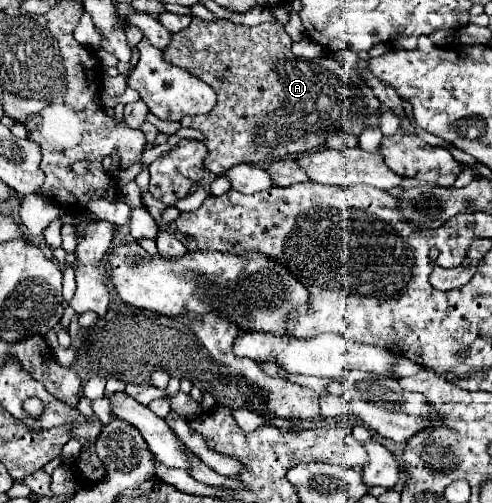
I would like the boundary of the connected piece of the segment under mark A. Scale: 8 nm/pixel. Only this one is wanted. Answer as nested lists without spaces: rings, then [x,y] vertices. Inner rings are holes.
[[[192,18],[190,26],[172,34],[172,40],[170,44],[166,46],[164,50],[164,60],[172,66],[178,66],[178,68],[184,68],[188,70],[192,76],[208,82],[216,94],[218,94],[218,102],[214,106],[214,110],[206,116],[190,116],[190,118],[182,118],[182,126],[186,128],[196,128],[204,134],[204,144],[208,148],[208,154],[204,158],[204,168],[216,176],[220,176],[222,172],[228,170],[228,166],[234,166],[234,164],[242,164],[242,162],[250,162],[250,164],[256,164],[256,162],[274,162],[274,158],[284,158],[286,154],[304,154],[304,152],[312,152],[312,150],[318,150],[324,146],[324,140],[328,136],[328,132],[334,132],[342,126],[346,128],[352,128],[356,134],[362,132],[364,126],[378,126],[378,98],[374,96],[374,92],[364,84],[364,80],[354,72],[354,70],[348,70],[348,68],[342,68],[334,58],[330,56],[320,56],[320,58],[314,58],[314,60],[306,60],[306,58],[296,58],[290,50],[292,46],[292,40],[290,36],[282,30],[284,26],[278,24],[278,22],[266,22],[266,24],[258,24],[258,26],[242,26],[242,24],[234,24],[230,20],[212,20],[212,22],[206,22],[202,18]]]

